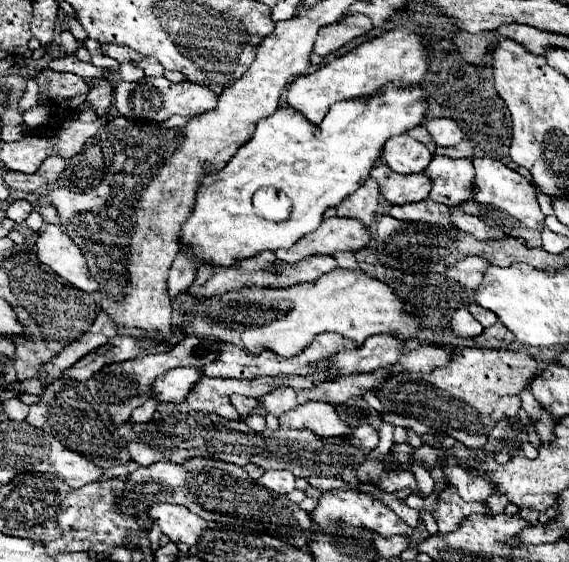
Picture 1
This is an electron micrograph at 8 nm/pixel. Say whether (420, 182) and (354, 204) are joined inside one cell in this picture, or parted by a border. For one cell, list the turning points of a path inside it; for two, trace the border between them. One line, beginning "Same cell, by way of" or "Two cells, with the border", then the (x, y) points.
Two cells, with the border (369, 178), (377, 182), (382, 201)

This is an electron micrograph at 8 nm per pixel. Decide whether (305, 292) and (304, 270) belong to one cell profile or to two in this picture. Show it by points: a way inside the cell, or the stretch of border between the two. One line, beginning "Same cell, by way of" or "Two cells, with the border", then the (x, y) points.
Two cells, with the border (226, 293), (252, 288), (282, 289), (299, 283), (313, 282), (321, 277), (321, 275), (329, 273), (329, 271), (336, 269), (338, 266)

